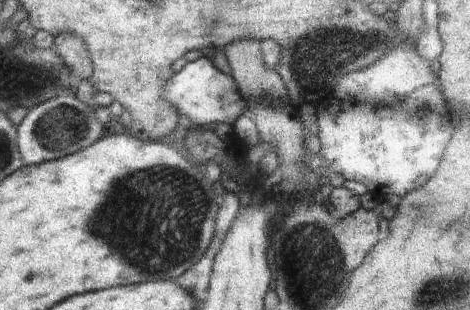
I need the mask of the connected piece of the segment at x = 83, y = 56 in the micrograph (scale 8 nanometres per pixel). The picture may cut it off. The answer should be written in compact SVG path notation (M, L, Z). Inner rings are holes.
M64 31L64 33L56 35L53 43L56 51L60 53L60 57L64 59L63 63L66 63L68 67L72 67L74 75L78 77L79 81L92 77L92 61L88 57L86 45L84 45L84 41L80 37L76 37L70 31Z

